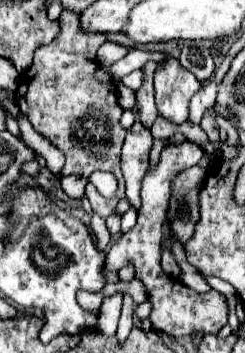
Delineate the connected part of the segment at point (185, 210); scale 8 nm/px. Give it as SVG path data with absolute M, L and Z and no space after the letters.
M205 156L197 166L185 170L173 182L167 220L169 228L183 244L191 238L195 222L199 220L199 206L197 206L199 182L207 176L209 168L211 168L211 156Z

